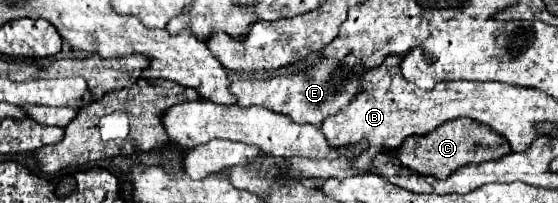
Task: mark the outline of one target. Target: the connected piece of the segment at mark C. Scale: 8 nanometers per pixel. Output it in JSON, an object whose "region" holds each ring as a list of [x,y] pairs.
{"region":[[[456,118],[456,120],[448,120],[448,122],[440,124],[440,128],[436,128],[430,134],[408,136],[402,142],[402,146],[398,146],[396,150],[392,150],[388,154],[396,156],[396,160],[400,160],[400,164],[404,164],[404,168],[408,168],[412,172],[420,172],[420,174],[442,180],[466,164],[494,160],[508,152],[510,152],[508,142],[504,142],[504,138],[500,138],[492,128],[488,128],[480,122],[468,120],[468,118]]]}

